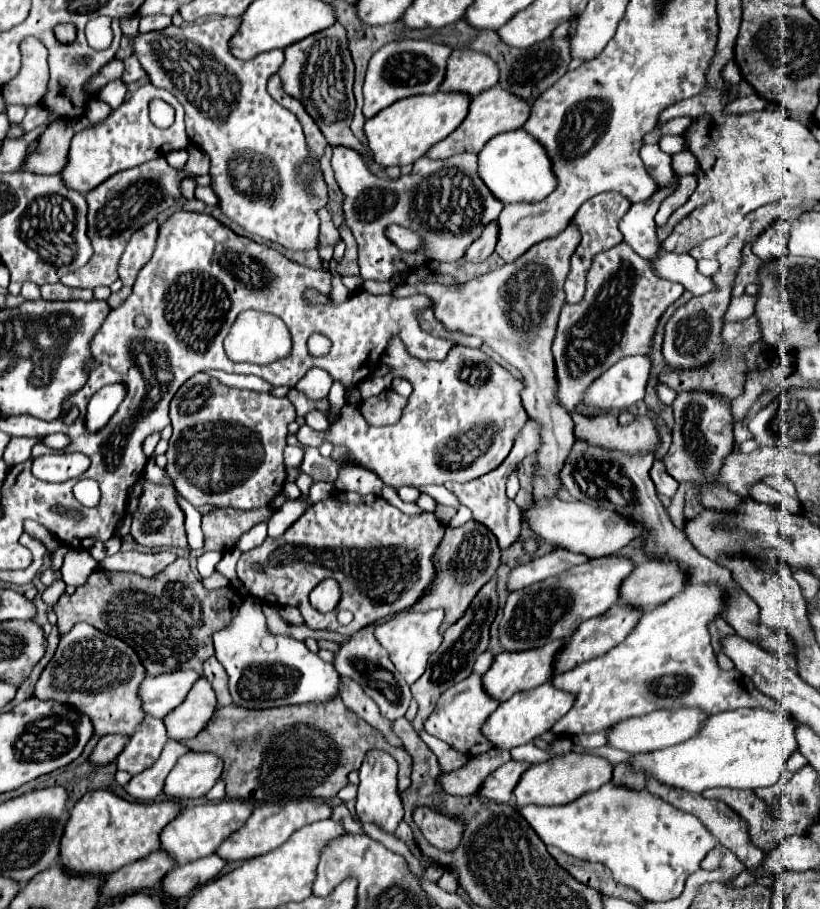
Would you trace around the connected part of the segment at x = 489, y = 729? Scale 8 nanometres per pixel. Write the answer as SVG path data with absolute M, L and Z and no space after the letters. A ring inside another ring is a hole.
M545 683L545 685L535 687L535 689L521 691L521 693L513 695L509 701L503 701L497 707L497 711L487 719L483 733L499 749L501 747L511 749L511 747L529 743L535 737L539 737L541 733L549 731L565 713L569 713L571 707L573 707L573 695L571 693L557 689L553 683Z

